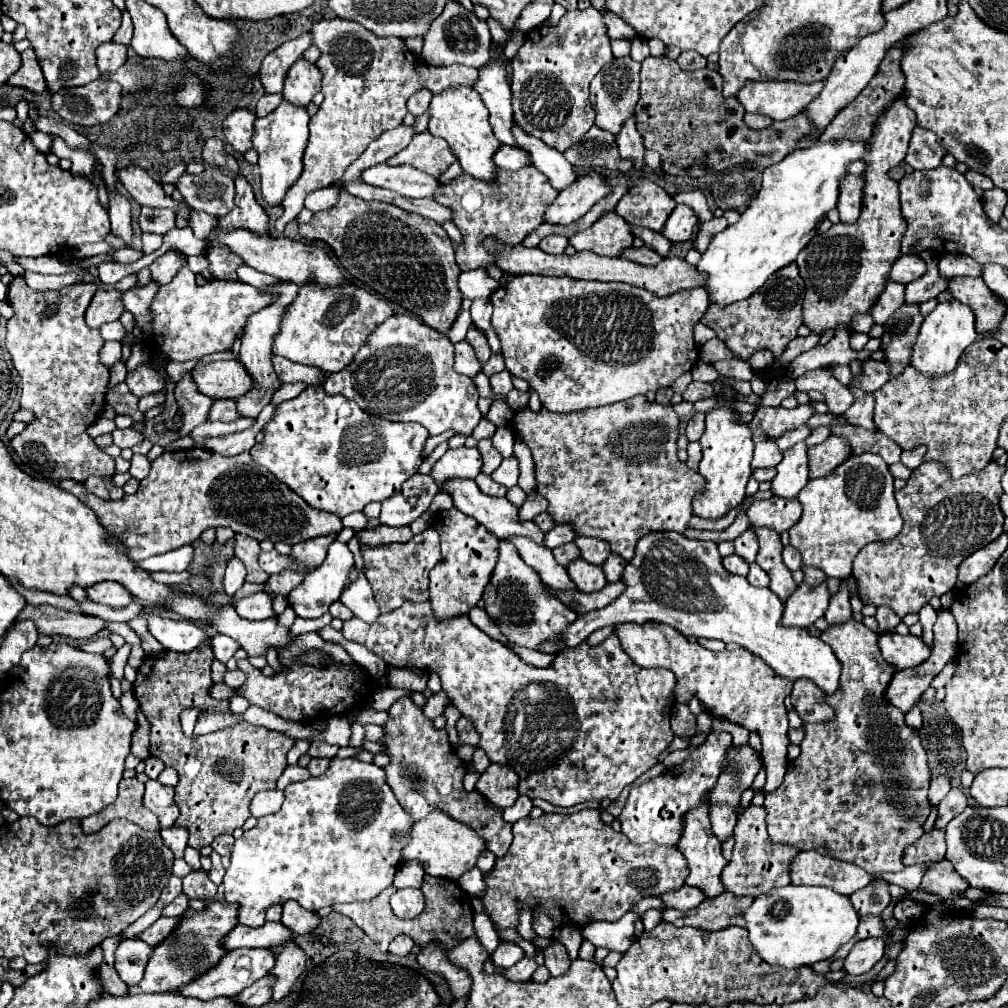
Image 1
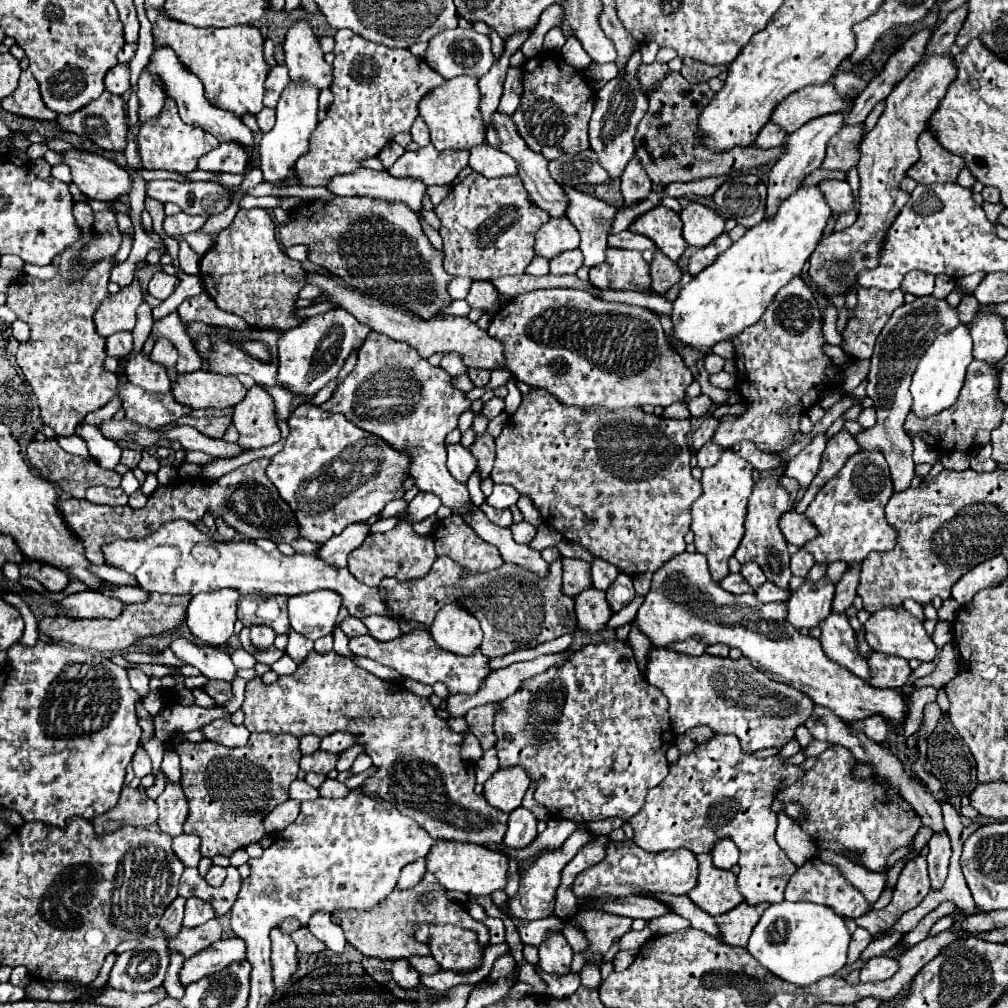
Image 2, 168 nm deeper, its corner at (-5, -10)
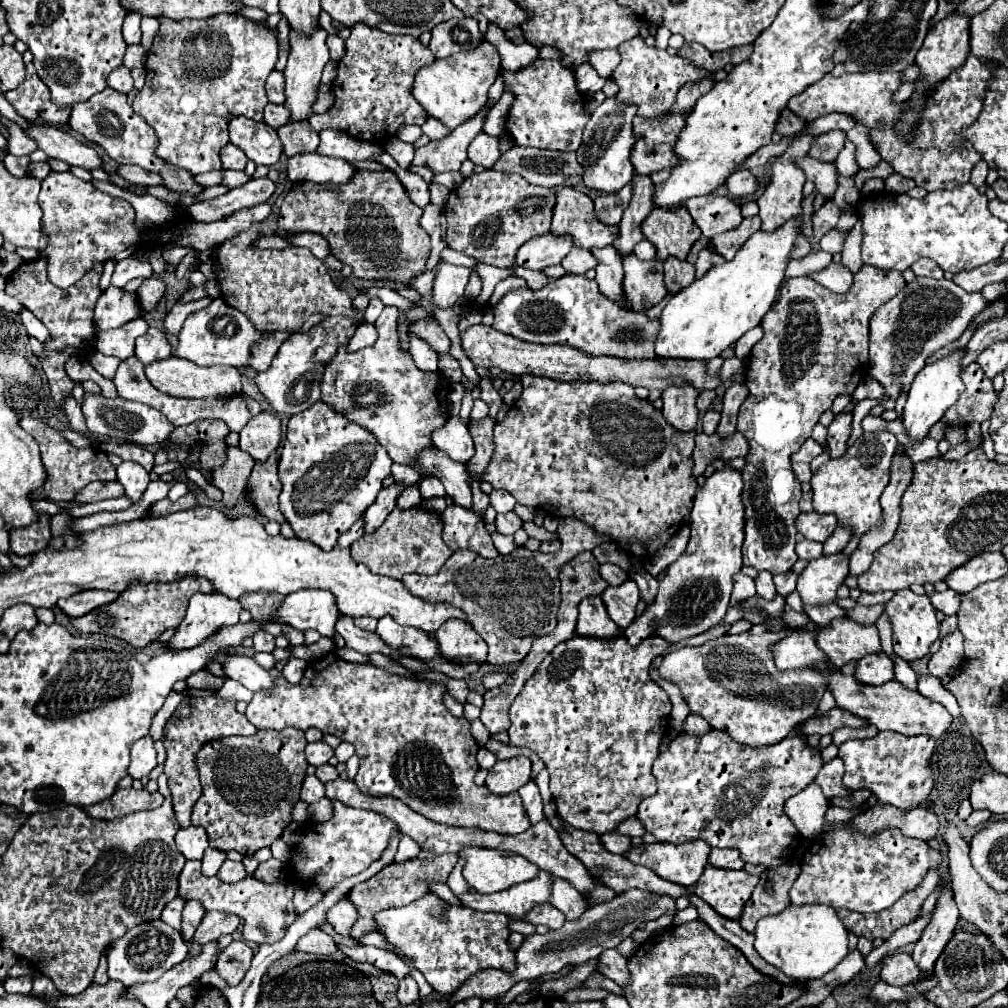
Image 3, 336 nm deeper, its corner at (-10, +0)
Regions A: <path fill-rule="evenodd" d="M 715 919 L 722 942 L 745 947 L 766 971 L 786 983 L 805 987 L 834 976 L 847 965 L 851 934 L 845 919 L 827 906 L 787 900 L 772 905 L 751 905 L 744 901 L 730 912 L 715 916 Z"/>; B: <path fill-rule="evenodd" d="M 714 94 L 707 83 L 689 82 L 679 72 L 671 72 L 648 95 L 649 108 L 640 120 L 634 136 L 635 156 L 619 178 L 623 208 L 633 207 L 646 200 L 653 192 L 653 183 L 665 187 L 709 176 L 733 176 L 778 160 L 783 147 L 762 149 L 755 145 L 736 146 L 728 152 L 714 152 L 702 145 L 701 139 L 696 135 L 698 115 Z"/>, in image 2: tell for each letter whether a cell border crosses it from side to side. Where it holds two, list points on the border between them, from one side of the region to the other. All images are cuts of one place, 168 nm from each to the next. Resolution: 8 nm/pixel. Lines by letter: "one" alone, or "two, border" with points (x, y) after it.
A: two, border (770, 904), (761, 913), (757, 924), (751, 930), (746, 946)
B: two, border (635, 154), (645, 174), (653, 182)

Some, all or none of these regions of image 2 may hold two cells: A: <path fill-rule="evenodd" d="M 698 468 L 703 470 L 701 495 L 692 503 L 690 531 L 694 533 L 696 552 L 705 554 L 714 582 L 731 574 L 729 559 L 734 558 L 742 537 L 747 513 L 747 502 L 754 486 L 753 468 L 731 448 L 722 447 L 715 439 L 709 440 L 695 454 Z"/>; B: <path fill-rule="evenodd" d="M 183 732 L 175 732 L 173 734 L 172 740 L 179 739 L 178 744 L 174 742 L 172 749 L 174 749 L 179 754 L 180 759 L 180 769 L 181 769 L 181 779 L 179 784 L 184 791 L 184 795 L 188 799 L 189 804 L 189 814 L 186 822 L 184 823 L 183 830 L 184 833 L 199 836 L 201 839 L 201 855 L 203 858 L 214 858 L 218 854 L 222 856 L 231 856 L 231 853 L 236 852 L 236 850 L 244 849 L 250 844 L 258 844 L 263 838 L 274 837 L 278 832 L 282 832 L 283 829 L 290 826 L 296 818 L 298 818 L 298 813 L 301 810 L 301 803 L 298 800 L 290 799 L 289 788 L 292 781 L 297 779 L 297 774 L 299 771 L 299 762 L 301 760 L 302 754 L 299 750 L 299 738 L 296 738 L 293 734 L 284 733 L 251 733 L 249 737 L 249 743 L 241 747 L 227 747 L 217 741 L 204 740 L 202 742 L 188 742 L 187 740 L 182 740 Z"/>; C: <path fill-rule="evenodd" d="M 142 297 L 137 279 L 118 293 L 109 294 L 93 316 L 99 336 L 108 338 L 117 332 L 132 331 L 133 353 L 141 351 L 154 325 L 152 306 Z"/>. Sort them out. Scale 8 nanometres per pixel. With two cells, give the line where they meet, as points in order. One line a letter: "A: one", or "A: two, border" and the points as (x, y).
A: two, border (728, 448), (719, 456), (716, 463), (703, 470)
B: two, border (289, 799), (276, 805), (265, 815), (263, 826), (269, 835)
C: two, border (142, 300), (136, 308), (135, 324), (130, 330)

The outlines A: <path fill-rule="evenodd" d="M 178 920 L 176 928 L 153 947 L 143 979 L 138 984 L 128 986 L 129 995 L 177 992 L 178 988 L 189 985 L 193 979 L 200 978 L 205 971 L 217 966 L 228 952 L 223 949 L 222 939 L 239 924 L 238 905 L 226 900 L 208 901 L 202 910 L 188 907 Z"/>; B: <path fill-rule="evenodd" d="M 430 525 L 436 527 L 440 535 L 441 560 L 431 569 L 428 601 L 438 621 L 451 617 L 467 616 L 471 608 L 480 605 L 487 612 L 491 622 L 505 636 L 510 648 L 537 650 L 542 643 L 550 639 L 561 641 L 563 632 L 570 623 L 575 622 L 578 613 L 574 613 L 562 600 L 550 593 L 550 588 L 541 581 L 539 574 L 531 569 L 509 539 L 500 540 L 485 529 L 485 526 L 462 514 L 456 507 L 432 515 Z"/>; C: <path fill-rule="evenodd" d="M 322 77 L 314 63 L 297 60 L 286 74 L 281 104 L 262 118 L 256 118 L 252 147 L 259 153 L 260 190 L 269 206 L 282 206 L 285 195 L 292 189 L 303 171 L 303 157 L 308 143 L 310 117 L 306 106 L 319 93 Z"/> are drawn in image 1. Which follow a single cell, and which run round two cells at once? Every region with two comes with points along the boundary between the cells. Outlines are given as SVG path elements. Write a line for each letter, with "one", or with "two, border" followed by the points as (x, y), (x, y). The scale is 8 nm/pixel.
A: one
B: two, border (499, 539), (496, 548), (496, 561), (490, 573), (490, 578), (484, 585), (481, 603)
C: two, border (284, 99), (294, 105), (305, 107)

